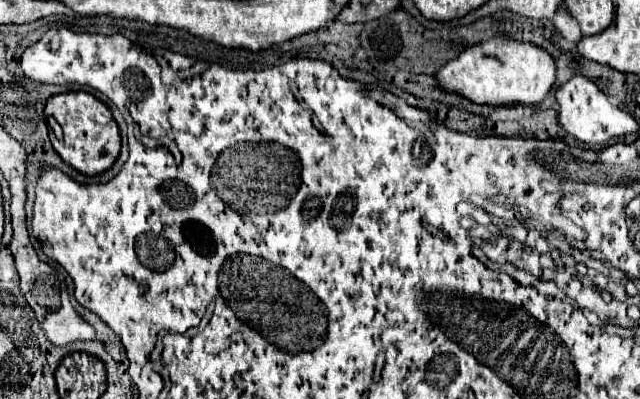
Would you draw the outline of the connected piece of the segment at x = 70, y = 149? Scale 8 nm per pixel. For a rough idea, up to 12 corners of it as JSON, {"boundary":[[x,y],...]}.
{"boundary":[[84,91],[48,99],[64,163],[98,175],[120,153],[110,109]]}

